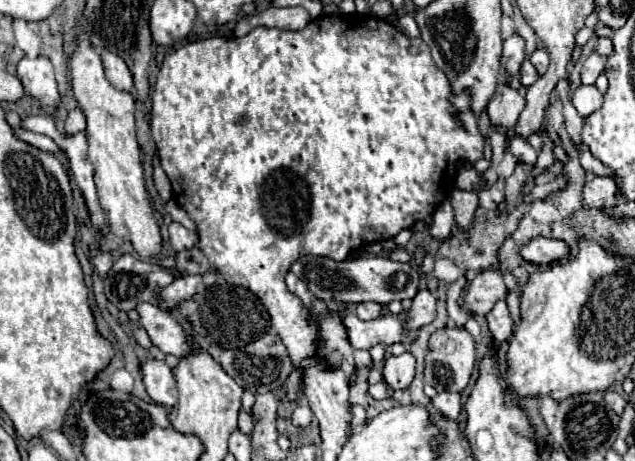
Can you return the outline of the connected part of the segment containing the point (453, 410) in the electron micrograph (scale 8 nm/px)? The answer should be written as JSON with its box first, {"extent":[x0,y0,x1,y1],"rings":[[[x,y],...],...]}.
{"extent":[432,392,462,422],"rings":[[[440,392],[440,394],[436,394],[432,398],[432,404],[448,420],[454,420],[454,422],[458,420],[460,408],[462,408],[460,406],[460,394],[458,392]]]}

